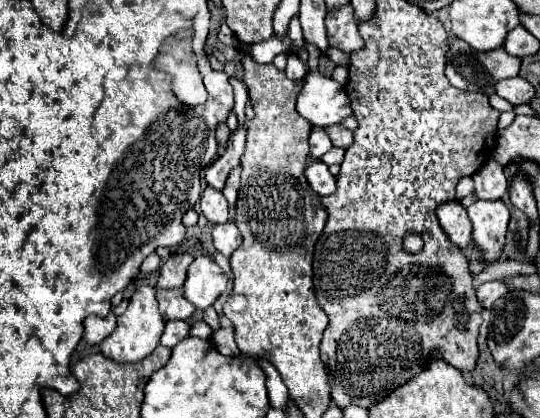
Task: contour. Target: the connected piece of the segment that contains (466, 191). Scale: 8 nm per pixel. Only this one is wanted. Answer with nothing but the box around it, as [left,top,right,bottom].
[457,177,475,199]

